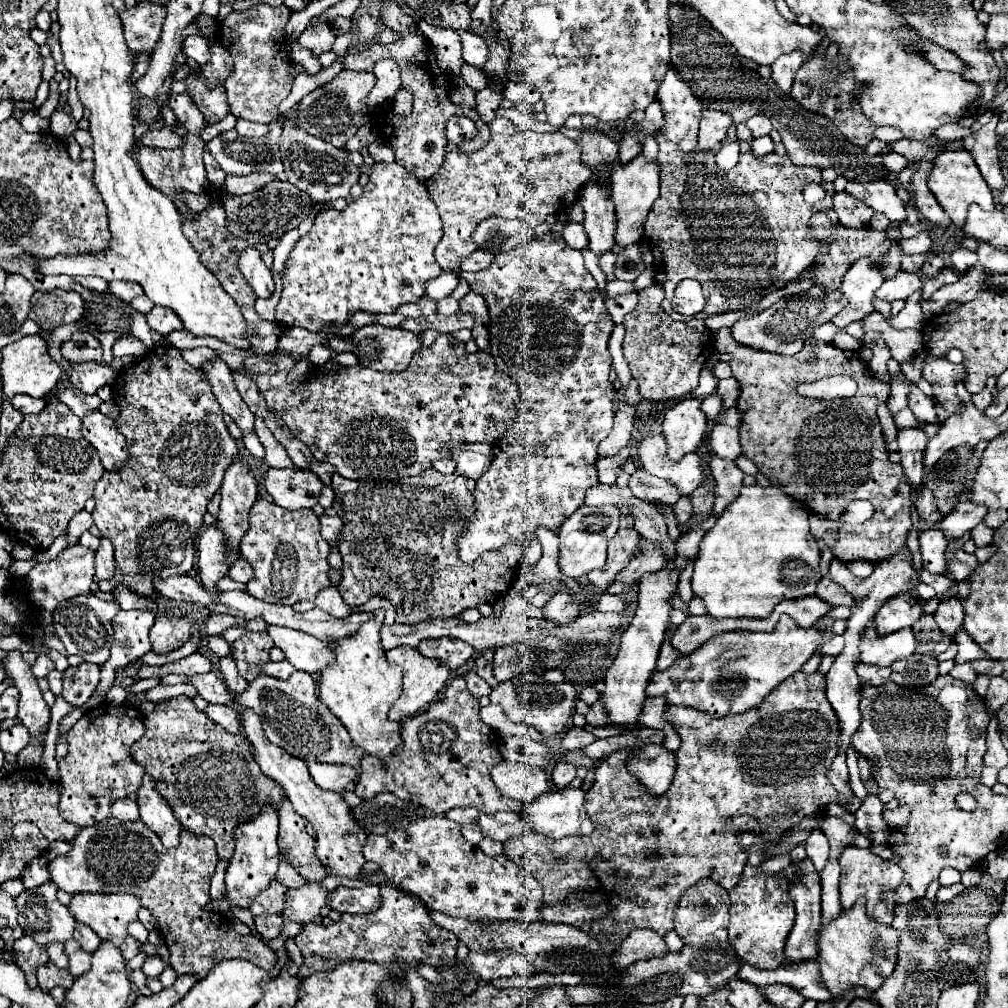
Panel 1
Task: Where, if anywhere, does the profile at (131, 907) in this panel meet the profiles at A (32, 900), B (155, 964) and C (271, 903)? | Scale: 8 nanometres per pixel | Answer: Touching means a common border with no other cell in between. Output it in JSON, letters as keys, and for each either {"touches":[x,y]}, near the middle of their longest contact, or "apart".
{"A":{"touches":[71,914]},"B":"apart","C":"apart"}

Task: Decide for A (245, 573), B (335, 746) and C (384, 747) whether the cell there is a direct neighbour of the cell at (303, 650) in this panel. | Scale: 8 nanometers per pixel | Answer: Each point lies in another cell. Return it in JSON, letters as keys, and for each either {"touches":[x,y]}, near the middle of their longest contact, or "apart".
{"A":"apart","B":{"touches":[306,672]},"C":{"touches":[333,655]}}

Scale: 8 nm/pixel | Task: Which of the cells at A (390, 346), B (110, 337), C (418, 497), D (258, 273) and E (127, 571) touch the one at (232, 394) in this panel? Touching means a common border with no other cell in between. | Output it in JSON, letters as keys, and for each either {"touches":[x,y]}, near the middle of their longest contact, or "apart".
{"A":"apart","B":"apart","C":{"touches":[240,395]},"D":"apart","E":{"touches":[212,390]}}

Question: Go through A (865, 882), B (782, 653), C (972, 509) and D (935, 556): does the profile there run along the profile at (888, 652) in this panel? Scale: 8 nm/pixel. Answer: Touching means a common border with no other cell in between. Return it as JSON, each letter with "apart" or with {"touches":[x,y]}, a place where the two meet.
{"A":"apart","B":"apart","C":"apart","D":"apart"}

